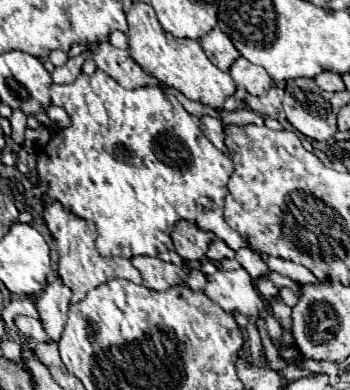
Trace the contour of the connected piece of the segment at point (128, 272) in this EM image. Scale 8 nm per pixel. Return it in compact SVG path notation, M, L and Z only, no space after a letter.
M51 202L45 206L43 220L49 226L49 232L55 240L55 250L59 254L59 278L73 292L71 304L77 304L79 300L83 300L87 296L89 290L97 288L112 278L125 278L135 284L141 284L141 274L137 268L133 268L131 260L127 260L127 258L101 258L97 254L95 240L98 234L93 222L67 214L59 202Z

